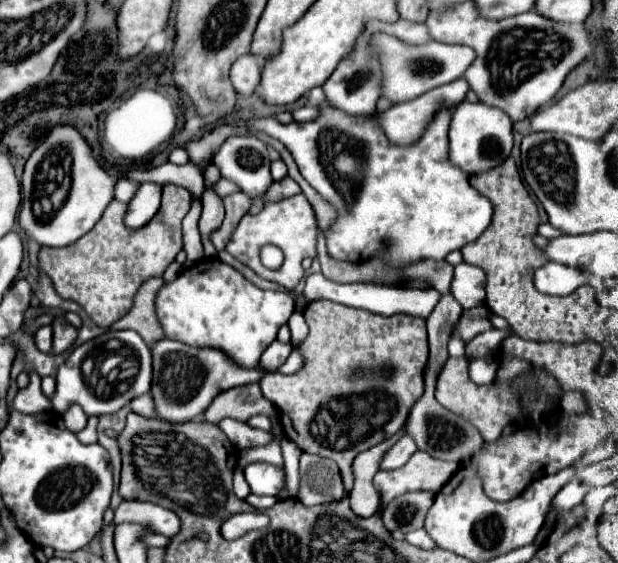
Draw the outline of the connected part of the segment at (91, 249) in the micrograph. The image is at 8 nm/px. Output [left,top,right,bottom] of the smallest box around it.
[39,186,191,328]

